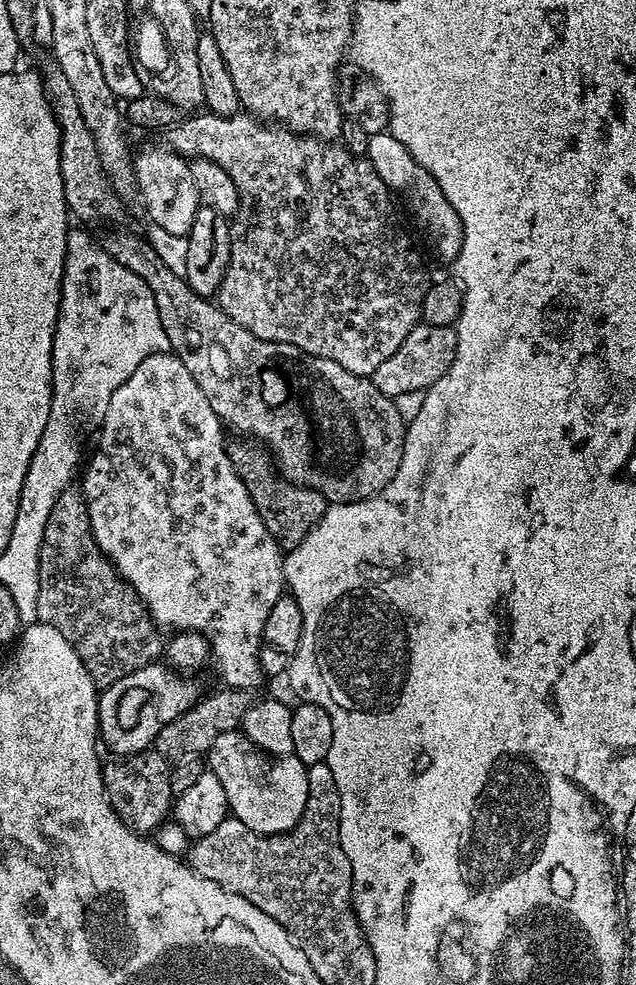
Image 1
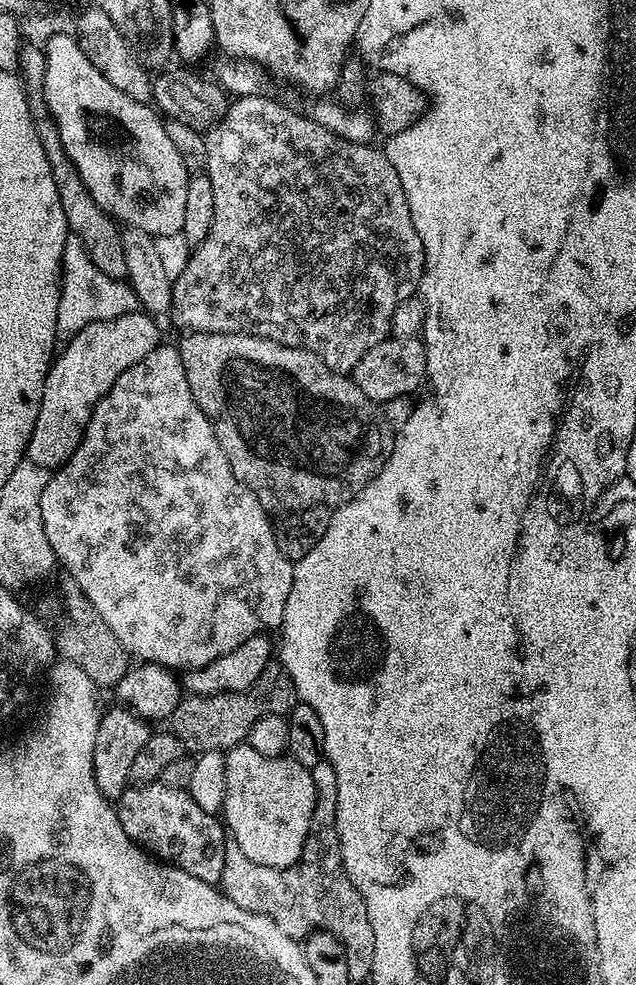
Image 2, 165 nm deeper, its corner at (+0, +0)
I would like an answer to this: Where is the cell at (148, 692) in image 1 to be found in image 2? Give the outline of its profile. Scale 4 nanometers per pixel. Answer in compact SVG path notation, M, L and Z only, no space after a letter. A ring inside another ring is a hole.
M123 706L115 707L101 715L98 738L94 738L94 778L98 790L109 802L116 802L121 795L115 810L122 822L122 830L126 830L136 845L155 859L186 870L186 874L194 874L194 878L202 882L219 885L229 843L221 817L202 810L202 806L198 806L198 802L194 802L182 788L171 788L159 782L128 788L128 771L134 766L134 758L138 758L138 750L142 750L148 740L150 724Z

